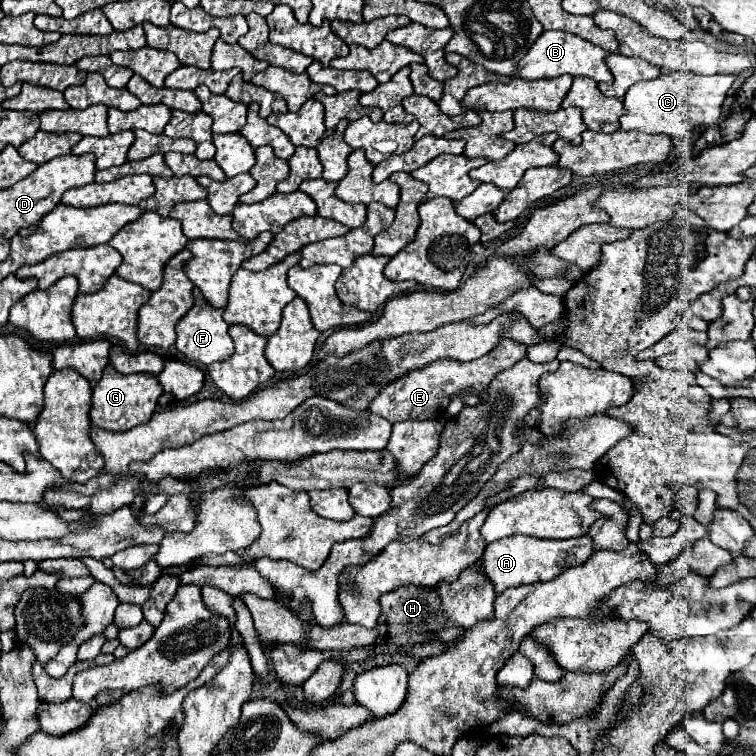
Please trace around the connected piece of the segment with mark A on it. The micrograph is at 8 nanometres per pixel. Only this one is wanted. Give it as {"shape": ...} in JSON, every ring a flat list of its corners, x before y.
{"shape":[[509,536,503,540,495,540,487,546,479,566,483,574,495,586,495,592,503,592,505,588,519,586,519,584,533,584,539,580,551,580,567,568,583,564,593,554,593,542,583,538,569,538,569,540,541,540,529,536]]}

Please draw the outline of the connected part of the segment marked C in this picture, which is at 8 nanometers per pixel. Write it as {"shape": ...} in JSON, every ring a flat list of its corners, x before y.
{"shape":[[669,72,657,80,641,80,627,90,623,98,627,114,621,118,621,130,639,130,645,134,667,134,669,138,691,136,697,126,711,126,721,116,721,104,731,88,735,74,699,76,691,72]]}

